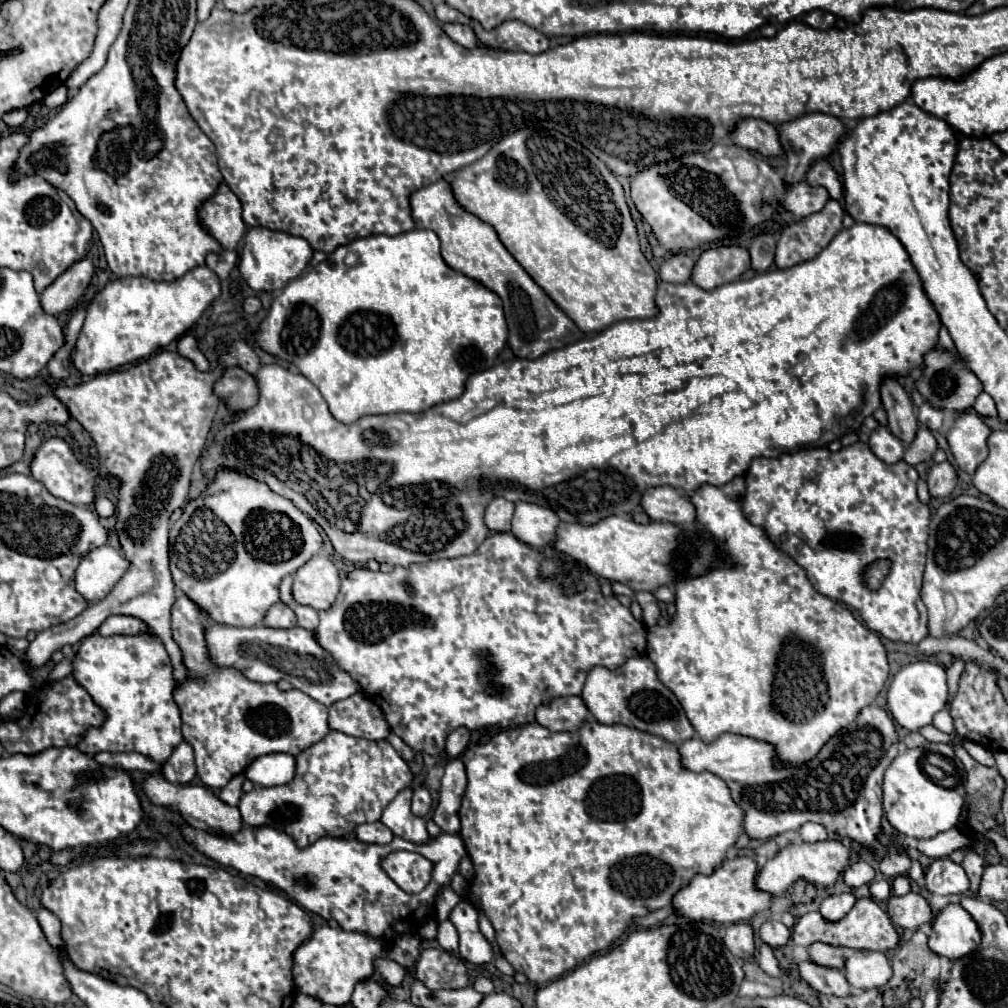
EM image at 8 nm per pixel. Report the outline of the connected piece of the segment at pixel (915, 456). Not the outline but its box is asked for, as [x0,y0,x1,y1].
[903,429,936,467]

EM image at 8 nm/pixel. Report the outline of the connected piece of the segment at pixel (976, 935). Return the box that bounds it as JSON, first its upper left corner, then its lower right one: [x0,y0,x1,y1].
[930,903,980,961]

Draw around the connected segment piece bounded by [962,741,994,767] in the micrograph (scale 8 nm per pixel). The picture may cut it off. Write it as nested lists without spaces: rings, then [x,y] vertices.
[[[962,741],[962,745],[964,745],[964,749],[966,749],[978,763],[988,765],[988,767],[994,765],[994,755],[992,755],[988,749],[984,749],[982,745],[978,745],[978,743],[974,743],[974,741]]]

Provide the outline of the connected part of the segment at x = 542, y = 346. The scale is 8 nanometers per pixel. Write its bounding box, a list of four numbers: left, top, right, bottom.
[410,179,584,359]

